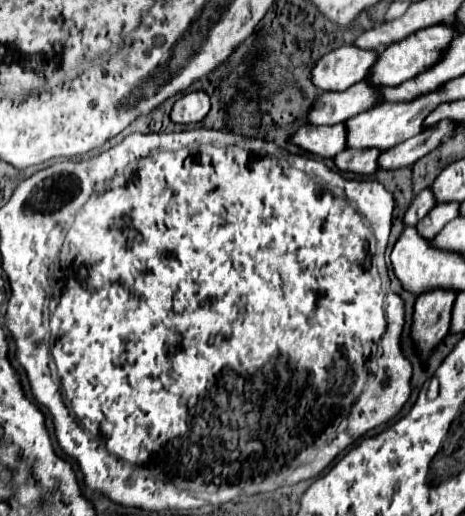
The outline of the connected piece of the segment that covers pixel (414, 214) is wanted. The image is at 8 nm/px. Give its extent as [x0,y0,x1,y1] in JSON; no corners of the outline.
[405,189,435,225]

